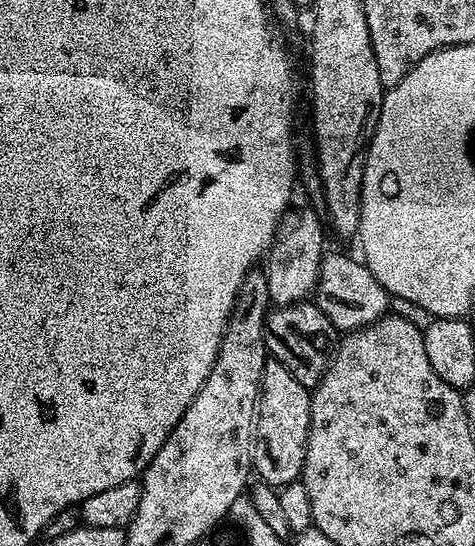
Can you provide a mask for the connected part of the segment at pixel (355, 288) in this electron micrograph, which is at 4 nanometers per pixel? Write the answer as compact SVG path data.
M327 251L319 266L316 303L328 322L332 322L334 329L349 334L387 315L389 308L386 307L392 303L392 297L384 290L384 286L380 286L380 282L376 282L361 259L353 260L350 256Z

